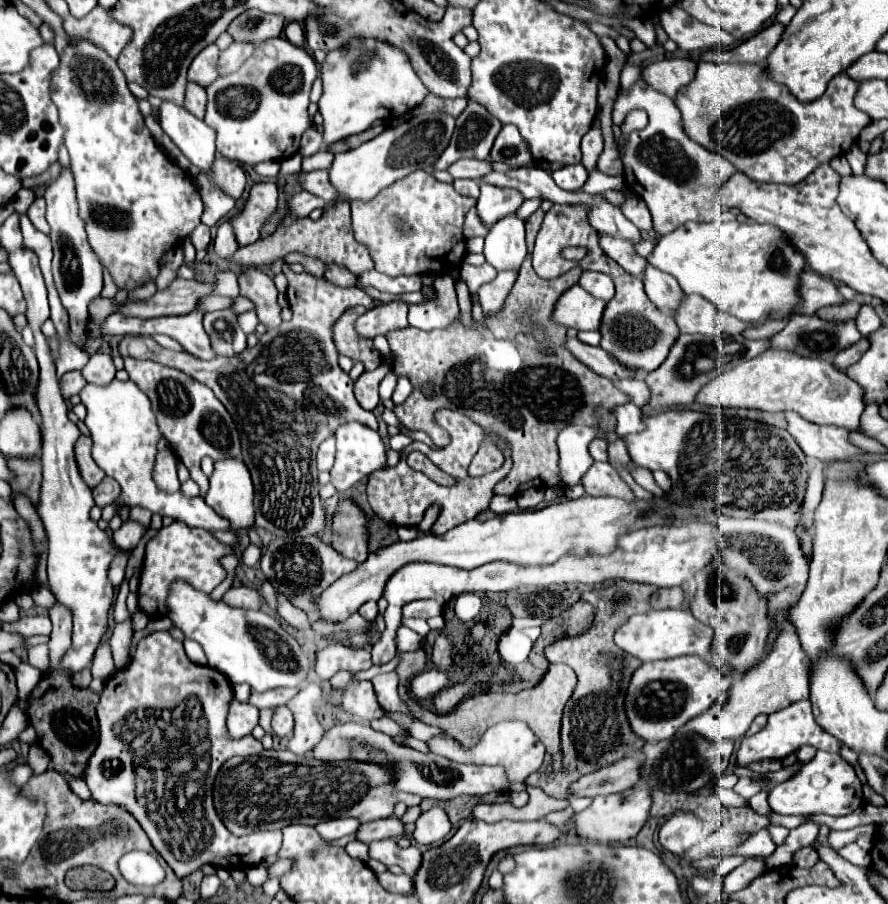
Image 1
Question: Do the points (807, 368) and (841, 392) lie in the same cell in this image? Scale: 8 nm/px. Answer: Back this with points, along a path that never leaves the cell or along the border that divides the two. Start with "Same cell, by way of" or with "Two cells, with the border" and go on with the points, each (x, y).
Same cell, by way of (825, 382)

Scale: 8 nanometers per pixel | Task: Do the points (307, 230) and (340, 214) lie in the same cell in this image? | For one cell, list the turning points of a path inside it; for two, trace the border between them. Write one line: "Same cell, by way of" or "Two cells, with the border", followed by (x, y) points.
Same cell, by way of (323, 221)

